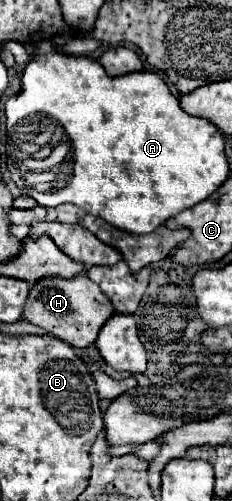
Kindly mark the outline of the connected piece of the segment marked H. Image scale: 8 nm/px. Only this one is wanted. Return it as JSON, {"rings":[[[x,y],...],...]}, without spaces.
{"rings":[[[85,270],[73,276],[71,280],[57,276],[37,280],[35,284],[31,284],[31,292],[23,308],[25,320],[29,320],[35,326],[41,326],[49,334],[61,336],[61,340],[65,340],[75,348],[85,348],[95,344],[99,328],[113,312],[115,310],[111,308],[111,302],[103,296],[101,288],[89,280]]]}

